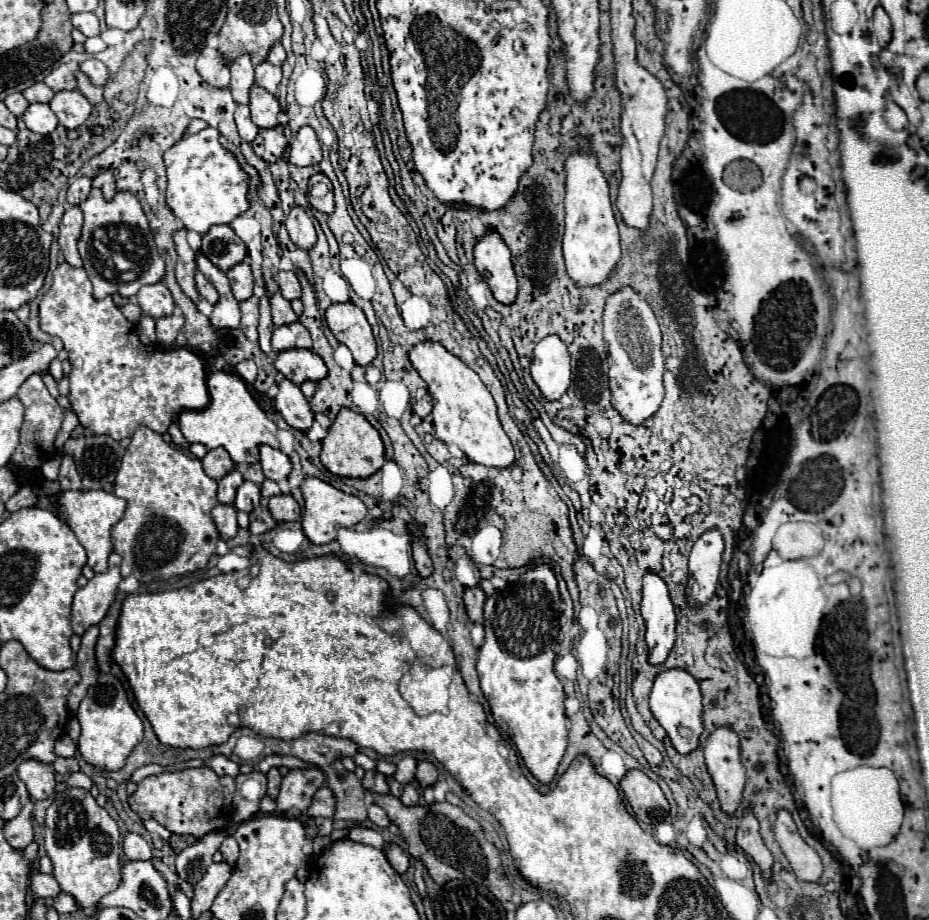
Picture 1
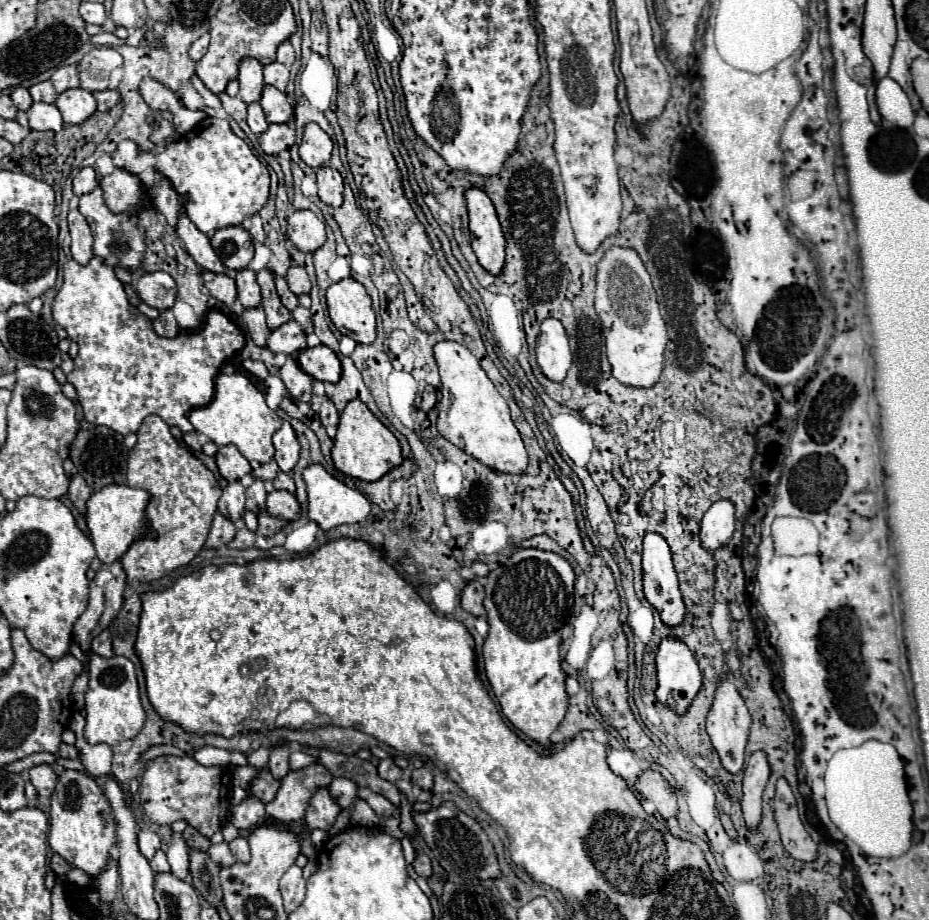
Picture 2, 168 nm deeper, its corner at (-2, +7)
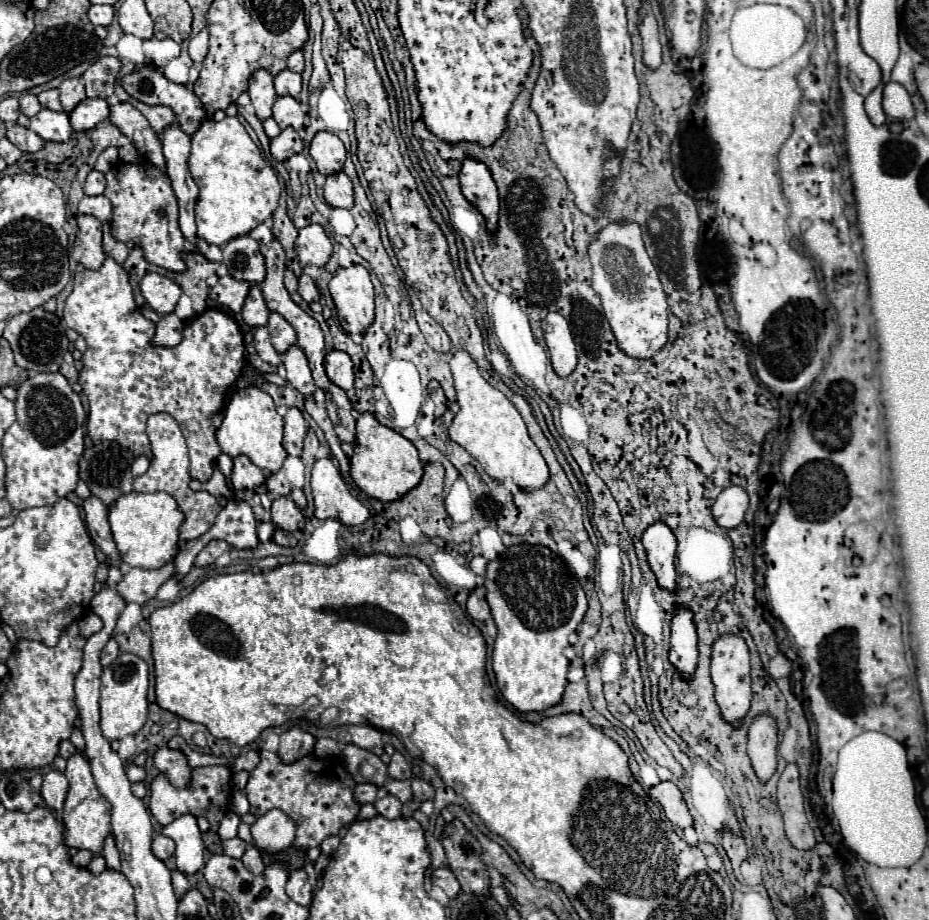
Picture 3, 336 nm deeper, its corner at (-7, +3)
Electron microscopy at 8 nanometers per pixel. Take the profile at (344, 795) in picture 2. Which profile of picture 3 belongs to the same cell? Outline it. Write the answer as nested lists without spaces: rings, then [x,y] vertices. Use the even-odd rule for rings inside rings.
[[[359,784],[357,788],[355,788],[355,798],[357,798],[357,802],[361,802],[361,804],[373,804],[375,800],[377,800],[377,792],[379,792],[379,788],[377,786],[371,786],[371,784]]]

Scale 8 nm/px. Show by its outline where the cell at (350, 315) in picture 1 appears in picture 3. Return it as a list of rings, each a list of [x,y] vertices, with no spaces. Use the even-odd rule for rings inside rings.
[[[361,264],[339,268],[329,282],[329,292],[335,300],[343,330],[363,334],[375,318],[375,292],[367,268]]]

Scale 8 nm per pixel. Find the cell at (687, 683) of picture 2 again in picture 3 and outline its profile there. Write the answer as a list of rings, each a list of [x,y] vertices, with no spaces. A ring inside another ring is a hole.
[[[675,604],[671,618],[671,664],[681,672],[681,676],[691,678],[697,666],[697,630],[693,622],[693,612],[687,606]]]

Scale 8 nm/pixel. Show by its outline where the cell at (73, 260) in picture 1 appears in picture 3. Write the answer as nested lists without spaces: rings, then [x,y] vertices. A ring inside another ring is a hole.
[[[79,214],[77,224],[79,224],[79,240],[83,248],[81,264],[89,270],[97,270],[105,260],[103,240],[101,240],[101,222],[97,218]]]

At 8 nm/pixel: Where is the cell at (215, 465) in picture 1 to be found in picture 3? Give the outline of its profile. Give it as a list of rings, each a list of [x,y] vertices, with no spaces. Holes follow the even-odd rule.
[[[237,456],[233,464],[231,482],[237,490],[253,490],[265,484],[265,474],[247,456]]]

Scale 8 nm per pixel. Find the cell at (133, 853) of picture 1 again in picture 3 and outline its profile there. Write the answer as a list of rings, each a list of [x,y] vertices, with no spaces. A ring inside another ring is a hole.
[[[157,834],[153,838],[153,854],[159,858],[159,860],[167,860],[175,854],[175,842],[171,842],[171,838],[167,836],[161,836]]]

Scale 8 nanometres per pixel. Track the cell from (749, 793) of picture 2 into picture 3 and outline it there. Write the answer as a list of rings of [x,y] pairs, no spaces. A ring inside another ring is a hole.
[[[763,712],[749,724],[747,754],[759,780],[767,782],[777,766],[777,722],[771,714]]]

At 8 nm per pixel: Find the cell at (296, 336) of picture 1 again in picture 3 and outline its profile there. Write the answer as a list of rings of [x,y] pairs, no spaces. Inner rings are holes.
[[[271,312],[269,314],[269,324],[267,324],[267,330],[271,334],[271,342],[275,346],[275,350],[279,354],[285,354],[289,350],[289,346],[293,346],[297,342],[295,338],[295,330],[289,326],[289,322],[277,314],[277,312]]]

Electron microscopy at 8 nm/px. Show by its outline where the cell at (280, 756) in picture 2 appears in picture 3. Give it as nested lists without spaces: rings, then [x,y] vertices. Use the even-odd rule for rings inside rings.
[[[291,726],[287,732],[281,734],[281,744],[279,744],[279,756],[283,762],[291,764],[297,758],[305,756],[307,752],[311,752],[315,748],[315,738],[301,730],[299,726]]]

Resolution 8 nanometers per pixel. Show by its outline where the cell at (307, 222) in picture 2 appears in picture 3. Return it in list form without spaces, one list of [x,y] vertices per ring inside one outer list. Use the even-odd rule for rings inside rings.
[[[311,224],[299,230],[299,238],[295,242],[297,258],[301,266],[325,266],[331,258],[333,246],[331,240],[327,238],[325,230],[319,224]]]

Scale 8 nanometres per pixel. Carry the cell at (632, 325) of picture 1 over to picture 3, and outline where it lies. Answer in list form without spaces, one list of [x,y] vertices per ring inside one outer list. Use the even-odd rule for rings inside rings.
[[[609,222],[589,242],[587,252],[593,266],[593,290],[601,296],[619,348],[633,358],[653,358],[667,342],[667,296],[645,252],[641,226],[637,222]]]

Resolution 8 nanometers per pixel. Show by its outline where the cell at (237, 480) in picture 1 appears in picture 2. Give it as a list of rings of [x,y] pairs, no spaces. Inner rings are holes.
[[[240,480],[228,484],[218,500],[218,512],[222,512],[232,522],[240,520],[244,514],[244,486]]]

